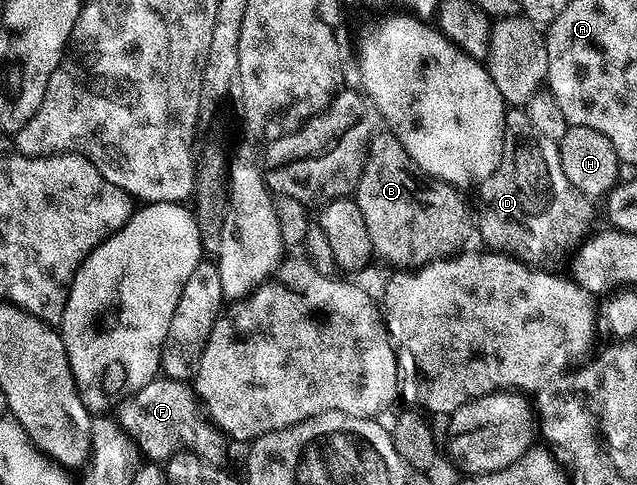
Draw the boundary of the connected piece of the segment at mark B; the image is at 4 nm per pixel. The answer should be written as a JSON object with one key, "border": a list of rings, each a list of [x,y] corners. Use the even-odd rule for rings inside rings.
{"border":[[[388,129],[375,130],[370,136],[370,145],[366,149],[366,163],[362,166],[362,175],[358,178],[356,188],[356,198],[360,205],[360,213],[364,213],[364,225],[368,225],[368,237],[372,241],[375,252],[380,256],[383,255],[393,266],[398,269],[417,269],[423,267],[426,263],[431,263],[433,259],[441,259],[449,256],[451,253],[457,252],[463,246],[462,238],[466,235],[466,203],[462,200],[463,192],[459,188],[453,187],[451,183],[445,183],[442,179],[432,179],[426,176],[419,167],[412,161],[412,157],[408,157],[408,153],[404,149],[404,145],[400,145],[400,141]]]}

